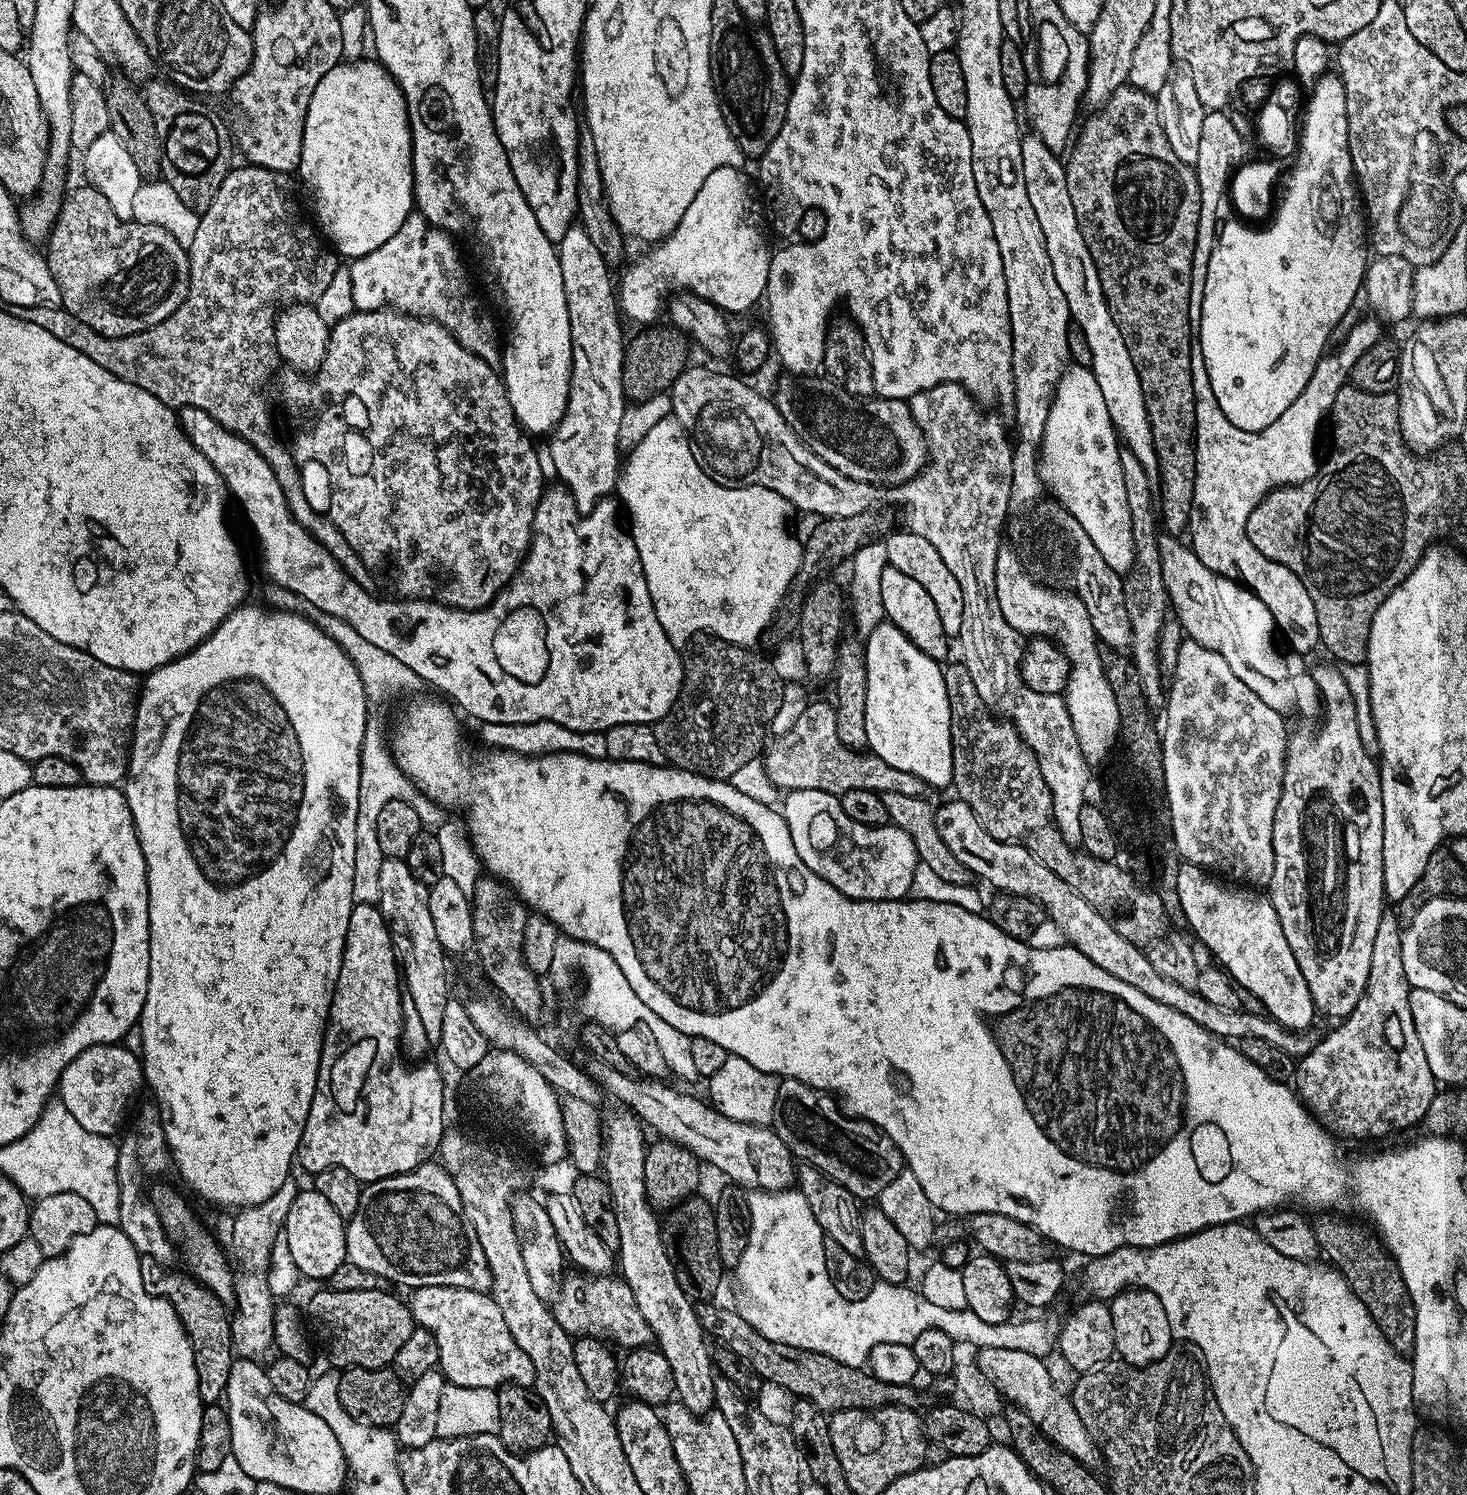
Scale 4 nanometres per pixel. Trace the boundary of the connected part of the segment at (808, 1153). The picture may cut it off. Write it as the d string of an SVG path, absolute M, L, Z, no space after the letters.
M784 1078L779 1081L771 1127L778 1134L778 1138L786 1142L797 1161L812 1164L819 1172L825 1172L829 1180L846 1186L846 1190L850 1190L850 1194L860 1202L875 1201L882 1194L882 1190L886 1190L887 1184L894 1182L898 1173L906 1168L904 1155L881 1128L849 1116L829 1093L806 1086L802 1080Z

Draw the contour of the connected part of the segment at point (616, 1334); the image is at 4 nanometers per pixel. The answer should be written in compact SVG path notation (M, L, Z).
M569 1275L561 1283L560 1292L554 1301L556 1320L569 1334L587 1334L601 1336L609 1341L617 1340L624 1350L642 1348L653 1343L650 1326L646 1318L642 1318L642 1310L638 1310L638 1302L634 1302L634 1294L623 1278L608 1280L612 1278L607 1275L575 1275Z

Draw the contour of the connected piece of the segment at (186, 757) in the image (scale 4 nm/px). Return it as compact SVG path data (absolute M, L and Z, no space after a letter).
M241 606L232 612L210 635L194 650L185 656L179 656L166 666L155 668L143 677L140 689L140 699L136 702L136 726L132 729L132 747L128 758L128 774L122 791L128 800L132 817L136 823L136 833L146 858L148 871L148 941L150 942L150 974L146 986L146 1002L142 1006L142 1014L138 1027L142 1030L142 1057L144 1083L147 1091L156 1095L155 1103L160 1110L162 1126L166 1134L166 1142L171 1163L176 1163L180 1176L201 1196L212 1204L221 1204L231 1210L243 1210L267 1204L272 1200L274 1190L282 1186L290 1178L288 1172L294 1168L296 1152L300 1149L300 1139L306 1126L306 1118L310 1114L310 1102L316 1093L316 1079L320 1069L320 1055L324 1041L324 1028L328 1025L328 1011L332 1005L332 995L338 982L338 974L342 966L342 954L346 946L346 930L350 926L352 913L352 879L354 878L354 846L356 845L356 815L358 814L358 782L360 781L360 751L362 738L368 725L370 705L362 680L355 670L354 664L342 650L338 642L327 636L322 630L305 616L288 612L271 611L263 606Z

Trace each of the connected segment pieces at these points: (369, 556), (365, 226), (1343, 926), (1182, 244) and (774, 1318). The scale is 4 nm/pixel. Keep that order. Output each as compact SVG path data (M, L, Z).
M389 307L373 312L351 312L330 328L328 353L317 372L305 374L284 370L280 376L280 400L292 423L290 447L293 456L300 462L313 460L321 464L332 483L332 501L326 507L328 519L338 526L338 530L342 530L346 542L350 542L358 558L362 558L366 570L392 591L389 593L400 598L434 600L448 608L465 608L468 612L474 612L478 608L488 607L512 581L521 560L528 555L528 545L532 542L534 514L546 487L544 468L540 465L539 454L532 449L533 441L516 420L501 373L482 358L470 354L470 350L463 348L438 321L409 316L406 312L397 312Z
M361 58L336 64L334 70L330 70L330 74L326 74L326 78L322 78L322 82L318 82L318 86L314 86L314 98L310 98L310 106L306 110L306 126L302 134L302 158L300 159L298 176L304 179L305 186L312 191L312 196L316 199L317 221L315 220L315 223L318 225L319 231L326 237L327 243L341 257L348 256L349 261L370 254L370 250L378 250L378 246L382 246L382 242L388 241L389 238L394 238L394 234L398 234L402 222L406 222L406 218L413 215L412 131L408 121L408 107L404 101L402 90L396 84L396 79L375 59Z
M1327 663L1315 665L1312 668L1312 677L1318 686L1322 701L1320 729L1317 730L1316 737L1309 744L1293 743L1288 750L1282 778L1282 794L1278 798L1278 810L1274 814L1274 874L1266 888L1270 893L1270 902L1276 911L1276 920L1282 922L1282 934L1286 934L1286 942L1290 942L1294 962L1298 962L1298 966L1302 970L1302 978L1306 978L1306 986L1310 986L1310 998L1314 1002L1317 1013L1324 1015L1325 1012L1328 1016L1343 1018L1352 1013L1354 1006L1358 1006L1358 998L1362 998L1362 990L1366 990L1366 978L1370 978L1370 953L1374 947L1374 934L1378 931L1378 922L1386 914L1386 908L1384 908L1386 897L1382 878L1384 815L1382 814L1380 765L1377 757L1373 753L1371 756L1364 749L1364 740L1360 737L1360 716L1356 713L1356 696L1352 693L1347 678L1339 672L1341 669L1335 663Z
M1125 86L1114 90L1105 104L1099 109L1100 112L1088 124L1084 132L1084 141L1071 149L1072 157L1066 160L1064 165L1066 184L1069 186L1071 202L1077 214L1078 226L1081 228L1082 237L1086 240L1090 255L1097 264L1098 275L1102 282L1102 290L1105 291L1106 302L1109 304L1110 314L1118 324L1126 346L1129 347L1130 355L1137 367L1138 377L1144 387L1146 408L1149 412L1150 424L1153 428L1153 442L1156 444L1156 452L1159 456L1159 475L1164 480L1164 504L1162 500L1162 524L1169 533L1180 534L1184 527L1189 527L1194 516L1194 478L1196 477L1196 389L1192 384L1192 348L1194 352L1194 321L1192 319L1192 263L1194 262L1194 246L1198 238L1198 214L1200 213L1200 187L1196 177L1196 169L1193 165L1182 162L1178 154L1170 147L1166 138L1166 130L1162 130L1160 115L1156 109L1155 99L1149 93L1138 90L1131 86Z
M790 1187L780 1192L752 1190L747 1193L747 1197L750 1238L746 1242L746 1254L742 1254L742 1262L738 1262L734 1269L736 1284L740 1287L738 1311L742 1318L746 1318L746 1322L750 1322L750 1326L754 1326L754 1330L758 1330L758 1334L770 1338L775 1344L826 1354L851 1368L864 1368L874 1346L882 1342L910 1346L918 1338L918 1334L923 1334L926 1330L943 1330L950 1334L952 1340L972 1342L978 1349L1026 1350L1041 1358L1047 1357L1047 1352L1057 1347L1061 1321L1052 1316L1045 1320L1020 1320L1017 1324L1007 1322L991 1325L990 1322L982 1322L969 1308L950 1310L934 1306L915 1287L883 1282L876 1283L870 1294L861 1300L841 1298L826 1270L824 1231L822 1226L818 1226L814 1213L810 1211L810 1202L806 1202L804 1195L795 1187Z

